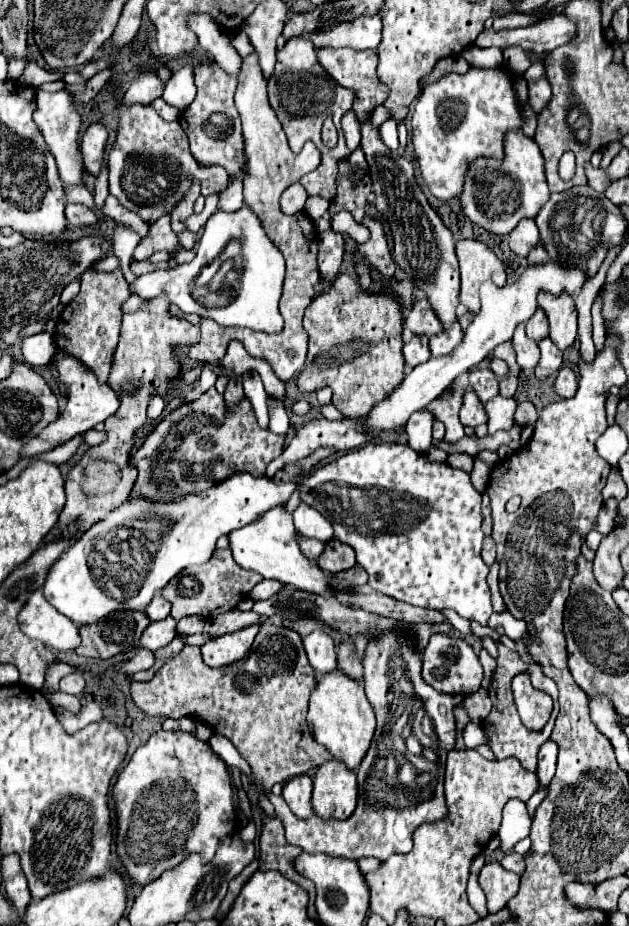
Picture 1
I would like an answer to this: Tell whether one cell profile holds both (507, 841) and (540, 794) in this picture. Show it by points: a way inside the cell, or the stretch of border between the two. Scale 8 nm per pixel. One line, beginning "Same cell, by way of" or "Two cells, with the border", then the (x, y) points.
Two cells, with the border (526, 801), (528, 812), (533, 817)

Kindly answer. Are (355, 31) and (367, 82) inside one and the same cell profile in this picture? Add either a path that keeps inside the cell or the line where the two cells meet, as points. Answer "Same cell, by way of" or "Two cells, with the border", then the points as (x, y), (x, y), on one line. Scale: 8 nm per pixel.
Two cells, with the border (317, 49), (331, 46), (334, 48), (345, 47), (349, 49), (354, 49), (355, 51), (362, 51), (367, 49), (374, 49), (376, 51)

